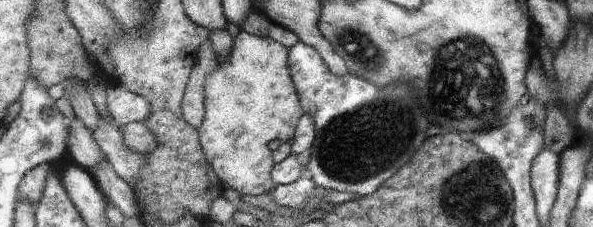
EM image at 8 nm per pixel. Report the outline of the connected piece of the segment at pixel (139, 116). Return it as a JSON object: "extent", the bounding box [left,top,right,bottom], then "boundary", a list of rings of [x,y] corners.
{"extent":[107,87,150,127],"boundary":[[[123,87],[107,90],[107,109],[112,119],[120,127],[129,122],[143,122],[150,114],[149,100]]]}

